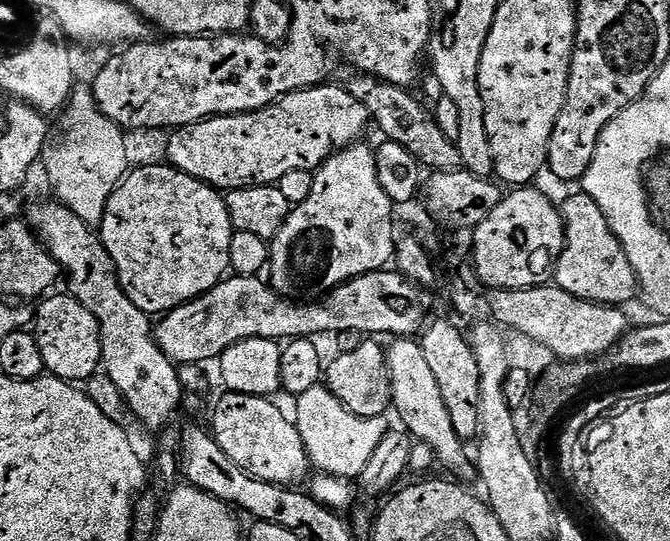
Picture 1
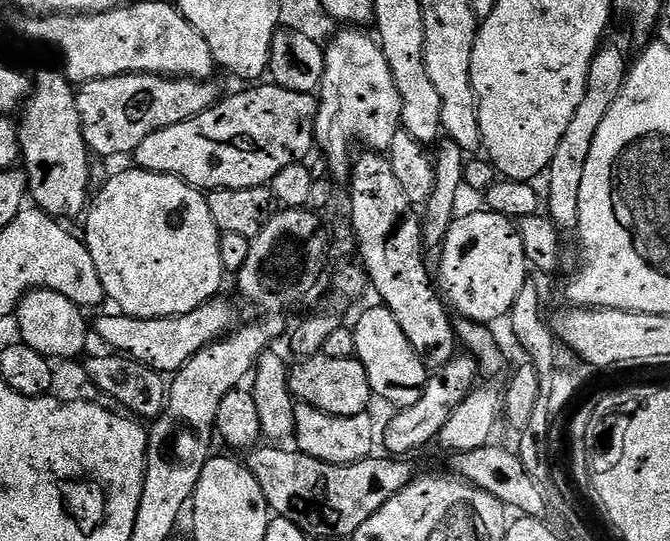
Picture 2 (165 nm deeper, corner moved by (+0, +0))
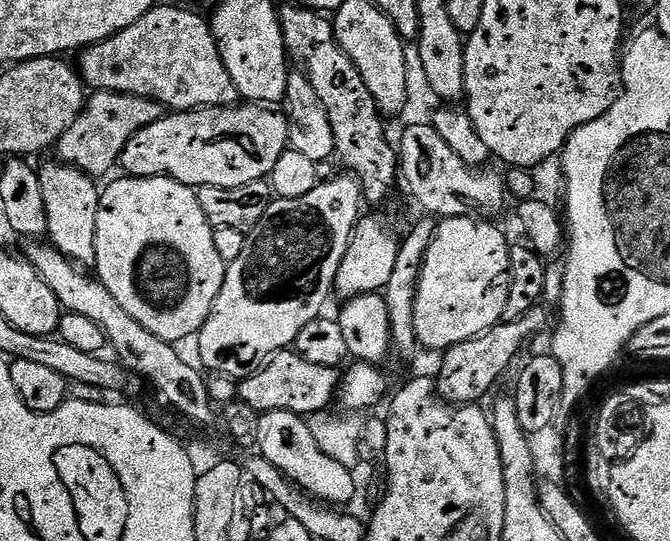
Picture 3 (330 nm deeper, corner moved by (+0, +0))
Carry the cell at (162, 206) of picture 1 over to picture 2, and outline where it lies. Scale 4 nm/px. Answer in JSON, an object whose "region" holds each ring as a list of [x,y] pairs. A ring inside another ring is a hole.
{"region":[[[129,167],[129,172],[120,172],[112,176],[100,188],[100,193],[95,193],[90,207],[86,212],[86,219],[83,221],[84,232],[82,239],[88,245],[90,258],[94,258],[94,266],[98,266],[98,274],[102,278],[104,295],[109,301],[117,304],[119,311],[125,316],[133,316],[139,320],[150,318],[166,318],[167,316],[181,316],[190,314],[190,310],[198,310],[207,300],[213,299],[220,288],[220,283],[226,279],[226,273],[222,266],[222,250],[220,249],[220,228],[214,222],[214,214],[210,214],[208,197],[201,189],[192,187],[185,180],[179,180],[177,176],[167,176],[157,172],[146,172],[143,168]]]}

